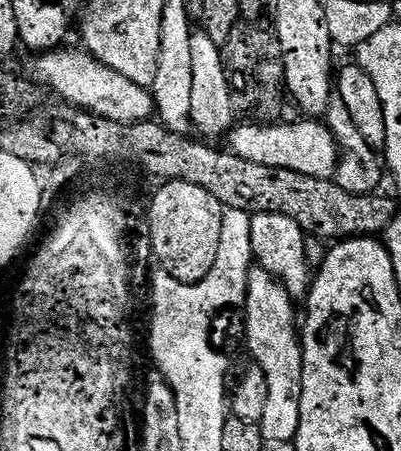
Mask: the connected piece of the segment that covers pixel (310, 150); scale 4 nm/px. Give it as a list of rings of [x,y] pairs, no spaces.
[[[306,117],[303,123],[289,127],[286,121],[277,125],[253,125],[254,127],[235,126],[229,132],[229,150],[244,157],[244,161],[256,161],[256,165],[268,165],[295,171],[317,179],[333,179],[340,158],[340,139],[335,132],[326,128],[325,122]]]

